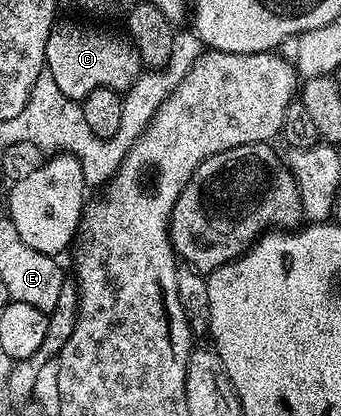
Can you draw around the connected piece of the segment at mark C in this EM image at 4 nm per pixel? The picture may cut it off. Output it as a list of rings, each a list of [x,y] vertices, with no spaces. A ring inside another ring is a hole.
[[[58,19],[47,38],[45,67],[51,78],[55,78],[59,90],[63,90],[67,98],[80,102],[87,94],[91,94],[91,90],[110,88],[124,93],[132,87],[137,76],[143,72],[143,65],[136,48],[124,35],[121,36],[104,32],[101,28],[92,28],[89,24]]]

